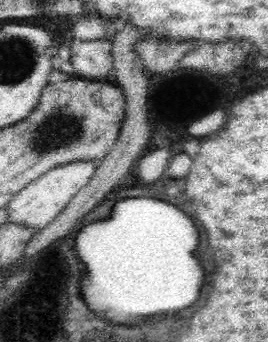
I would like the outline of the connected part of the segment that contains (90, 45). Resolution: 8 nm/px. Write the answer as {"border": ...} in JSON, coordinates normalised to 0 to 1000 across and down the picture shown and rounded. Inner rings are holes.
{"border":[[[284,114],[261,132],[261,175],[280,225],[343,234],[396,228],[422,208],[414,123],[396,114]]]}

